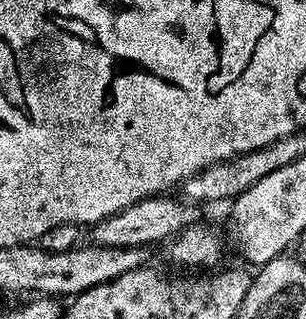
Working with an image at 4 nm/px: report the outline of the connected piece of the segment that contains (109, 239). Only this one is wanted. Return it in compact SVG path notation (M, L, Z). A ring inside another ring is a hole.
M160 194L150 196L141 202L133 202L133 206L125 206L125 210L117 210L117 214L109 214L109 218L101 218L101 222L90 225L90 243L97 246L113 246L114 248L147 248L151 244L170 241L173 237L200 223L200 205L194 200L185 200L182 195Z

